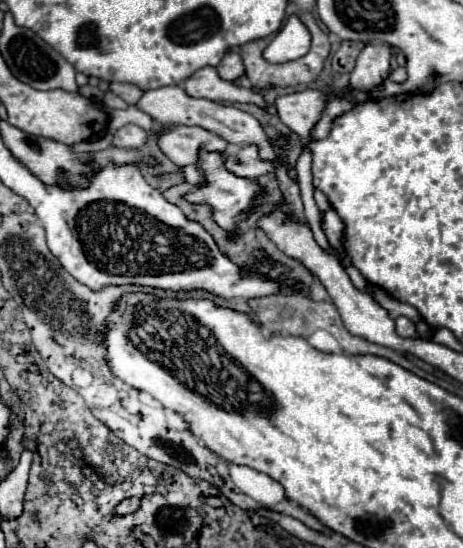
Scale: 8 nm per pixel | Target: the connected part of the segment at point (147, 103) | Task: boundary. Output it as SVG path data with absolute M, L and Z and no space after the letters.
M165 86L157 90L147 90L143 98L137 102L137 108L147 112L157 124L183 124L183 126L201 126L221 138L225 138L231 144L243 146L243 144L255 144L259 148L259 158L269 160L273 164L287 164L287 160L277 152L275 146L271 146L265 130L261 124L247 112L241 112L233 106L221 106L213 100L203 100L203 98L191 98L185 94L183 88L179 86Z

